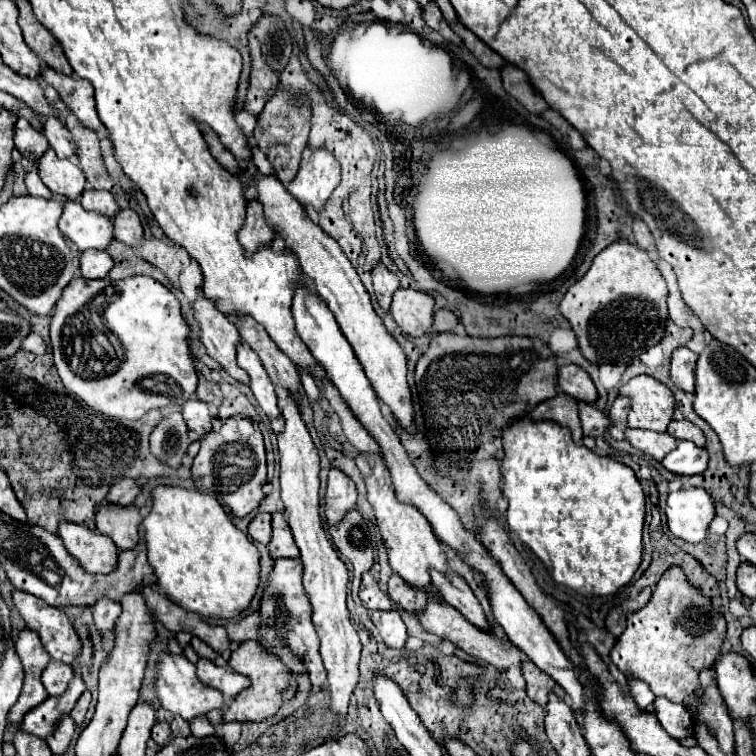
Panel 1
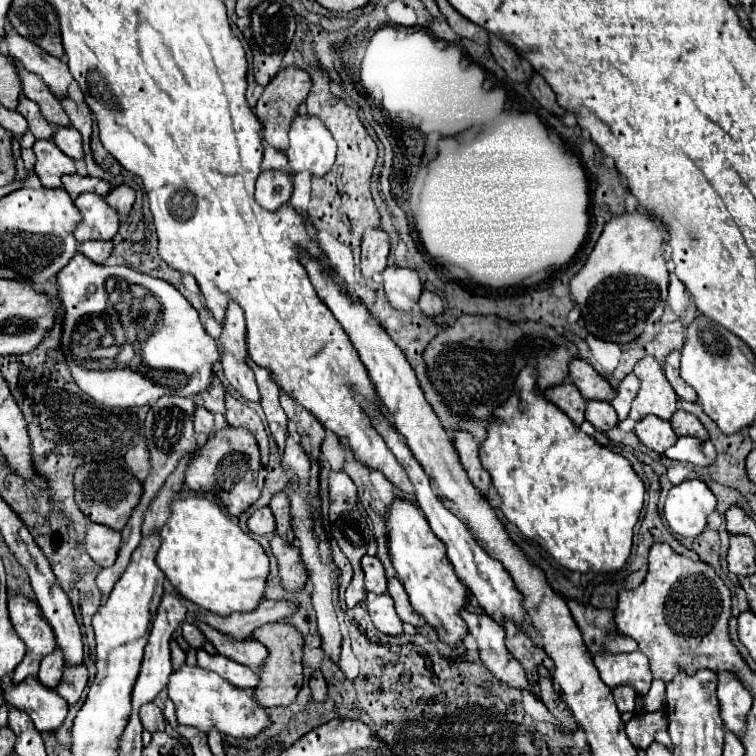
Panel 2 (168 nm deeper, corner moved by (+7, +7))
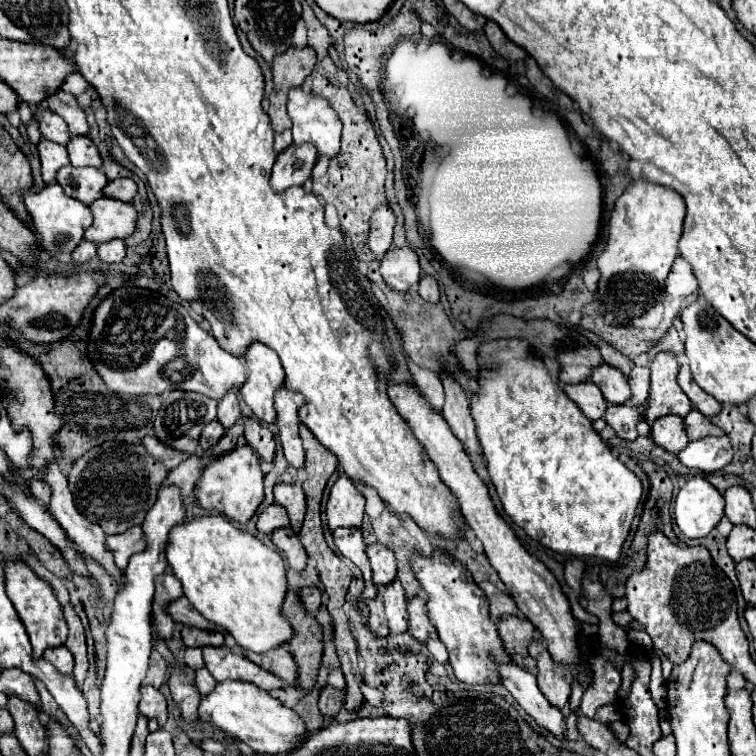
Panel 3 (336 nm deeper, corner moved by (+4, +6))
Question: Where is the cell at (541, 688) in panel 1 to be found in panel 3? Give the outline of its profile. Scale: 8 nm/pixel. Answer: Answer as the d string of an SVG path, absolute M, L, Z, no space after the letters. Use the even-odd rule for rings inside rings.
M506 615L506 617L502 617L502 621L498 625L498 633L500 633L504 649L512 657L514 665L534 673L534 661L528 655L528 645L532 645L536 641L534 625L528 619Z

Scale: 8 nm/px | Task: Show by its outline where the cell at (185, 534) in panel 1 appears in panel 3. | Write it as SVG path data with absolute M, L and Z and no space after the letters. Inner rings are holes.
M202 515L184 519L170 531L166 545L166 559L172 573L184 587L184 595L208 621L226 629L240 647L256 653L264 653L276 645L282 645L292 637L292 629L286 619L280 617L282 601L286 597L286 569L278 551L266 547L252 533L236 529L224 515Z

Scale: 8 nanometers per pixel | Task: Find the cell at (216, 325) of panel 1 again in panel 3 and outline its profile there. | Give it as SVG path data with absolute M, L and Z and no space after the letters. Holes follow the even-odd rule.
M250 343L244 353L248 377L240 387L244 403L266 423L274 423L274 393L284 385L284 369L278 355L262 343Z

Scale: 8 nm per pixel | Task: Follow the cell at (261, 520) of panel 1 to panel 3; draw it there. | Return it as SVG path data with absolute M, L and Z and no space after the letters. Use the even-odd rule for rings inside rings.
M272 503L266 509L262 509L262 513L258 515L258 521L256 521L256 529L260 533L270 535L274 529L280 529L280 527L288 527L286 509L280 507L278 503Z

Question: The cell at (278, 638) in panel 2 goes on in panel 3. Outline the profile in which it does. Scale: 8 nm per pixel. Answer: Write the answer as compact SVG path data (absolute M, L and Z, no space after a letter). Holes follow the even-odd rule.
M290 589L284 599L282 617L290 621L290 627L294 631L292 639L288 639L284 647L292 651L296 667L298 667L296 687L308 693L316 683L316 675L320 667L320 655L322 655L320 625L300 607L300 601L294 589Z

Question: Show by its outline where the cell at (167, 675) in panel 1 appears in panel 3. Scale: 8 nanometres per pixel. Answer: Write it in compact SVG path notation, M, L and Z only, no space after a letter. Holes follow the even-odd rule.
M222 681L216 683L214 691L204 695L198 705L198 719L216 731L222 731L258 753L286 753L298 737L304 735L304 721L278 699L272 699L264 689L244 681Z

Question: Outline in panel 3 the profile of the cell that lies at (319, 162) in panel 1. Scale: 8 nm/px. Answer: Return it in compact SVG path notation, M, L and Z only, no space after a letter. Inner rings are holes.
M292 89L288 95L288 115L292 119L294 145L310 143L320 157L336 157L342 123L322 97L314 93L304 95L302 89Z

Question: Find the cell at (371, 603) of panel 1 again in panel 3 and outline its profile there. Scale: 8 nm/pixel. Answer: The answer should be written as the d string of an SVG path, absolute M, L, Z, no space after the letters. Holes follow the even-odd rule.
M374 543L374 545L368 545L366 549L368 553L368 559L372 563L372 579L376 585L388 585L396 579L396 559L394 559L394 553L380 545L380 543Z

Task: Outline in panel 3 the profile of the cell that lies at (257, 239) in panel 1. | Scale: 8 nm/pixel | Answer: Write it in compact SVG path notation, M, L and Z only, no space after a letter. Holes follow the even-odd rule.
M290 145L290 149L280 153L270 177L274 193L284 193L292 185L304 185L304 181L310 177L316 159L318 155L312 145Z

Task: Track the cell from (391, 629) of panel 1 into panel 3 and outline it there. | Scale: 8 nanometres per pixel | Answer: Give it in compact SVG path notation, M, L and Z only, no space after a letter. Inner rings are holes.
M394 581L392 585L378 587L378 599L384 603L388 629L392 633L406 633L406 629L408 629L406 595L404 595L404 589L402 589L400 581Z

